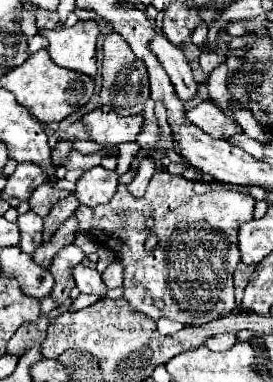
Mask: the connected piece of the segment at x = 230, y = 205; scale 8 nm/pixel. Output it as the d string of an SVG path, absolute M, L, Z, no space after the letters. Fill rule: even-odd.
M161 174L151 178L149 190L143 198L133 198L127 186L119 184L111 202L103 206L79 206L75 210L75 218L79 222L79 232L91 234L99 244L113 250L121 256L125 268L125 284L123 284L123 298L139 312L147 314L153 320L161 316L181 322L185 326L201 326L219 316L229 316L235 310L233 300L233 272L239 264L239 250L237 250L237 234L239 226L253 218L253 204L255 198L243 192L231 192L227 188L215 188L203 196L193 194L193 182L185 180L183 176ZM153 218L155 226L147 228L145 220ZM155 232L159 236L159 244L153 254L147 254L143 244L147 236Z

